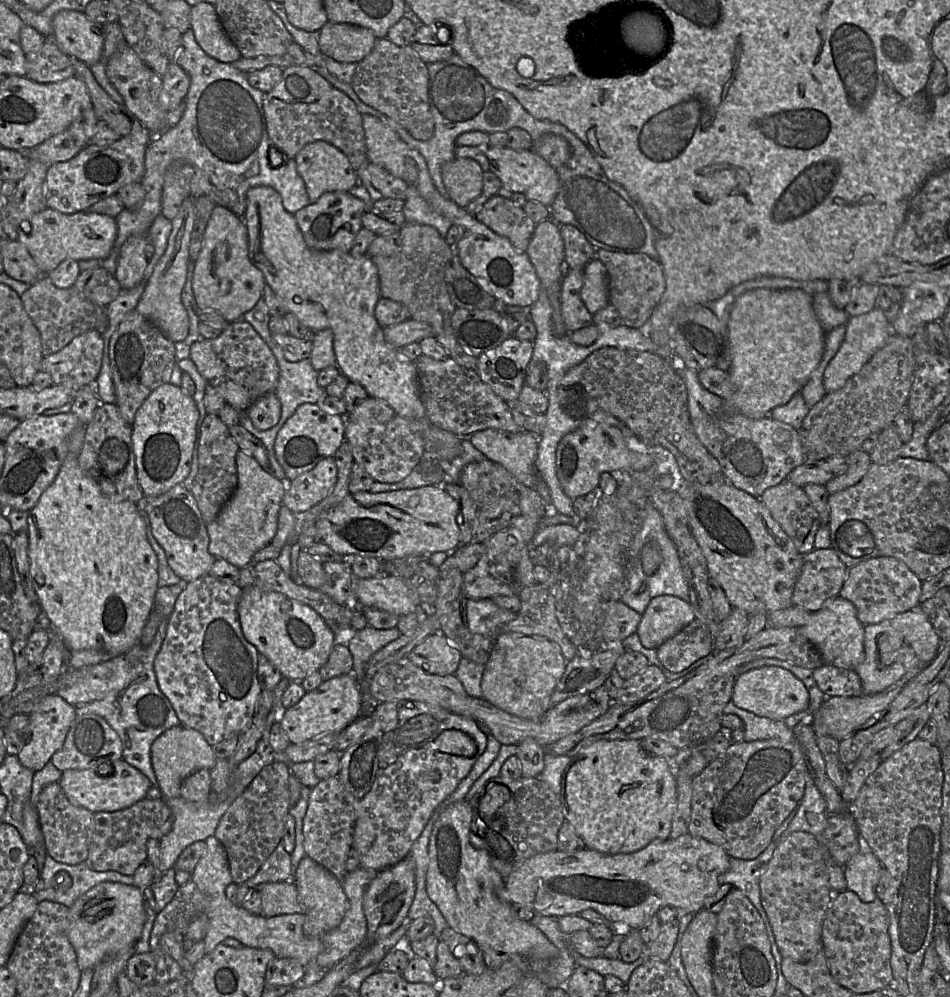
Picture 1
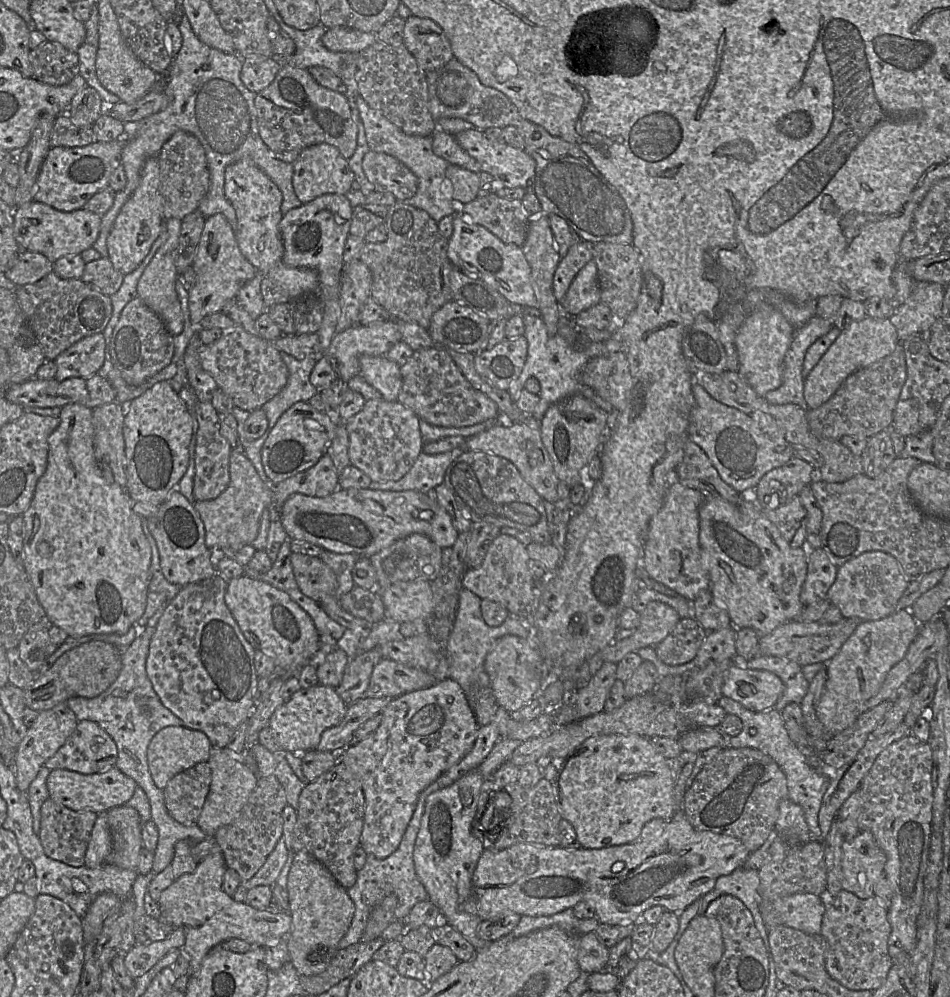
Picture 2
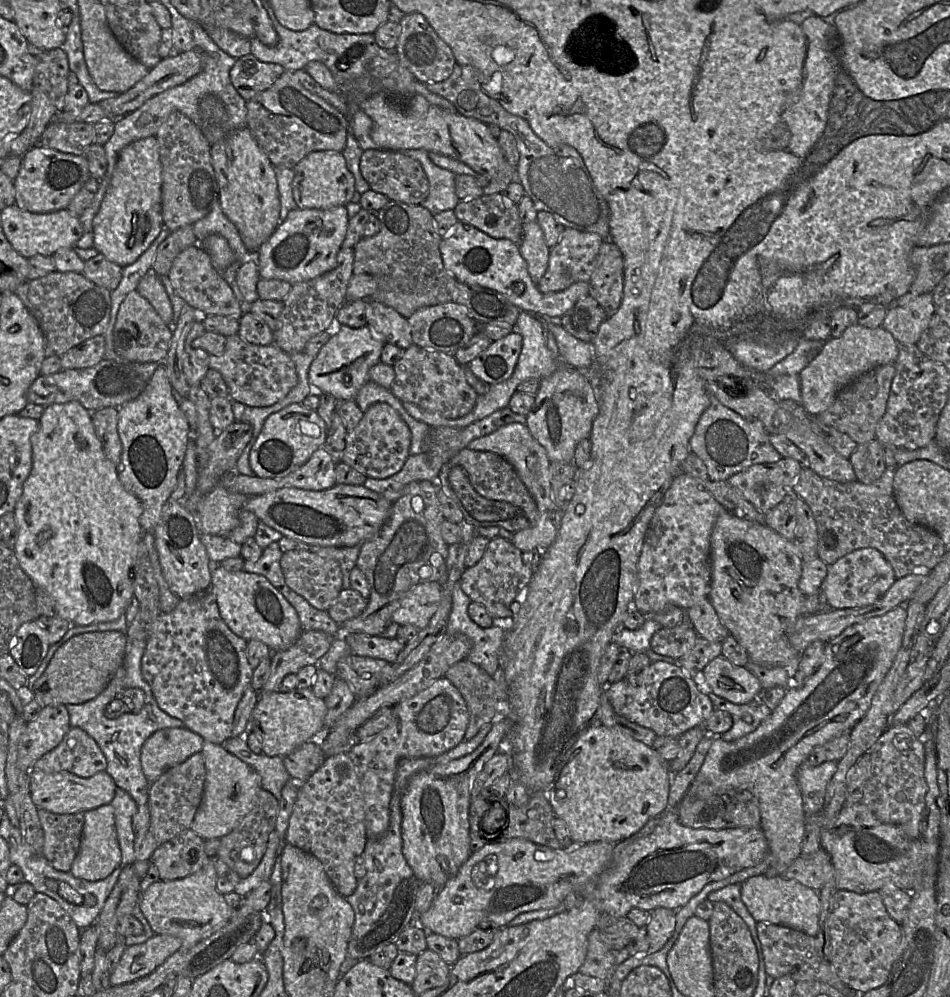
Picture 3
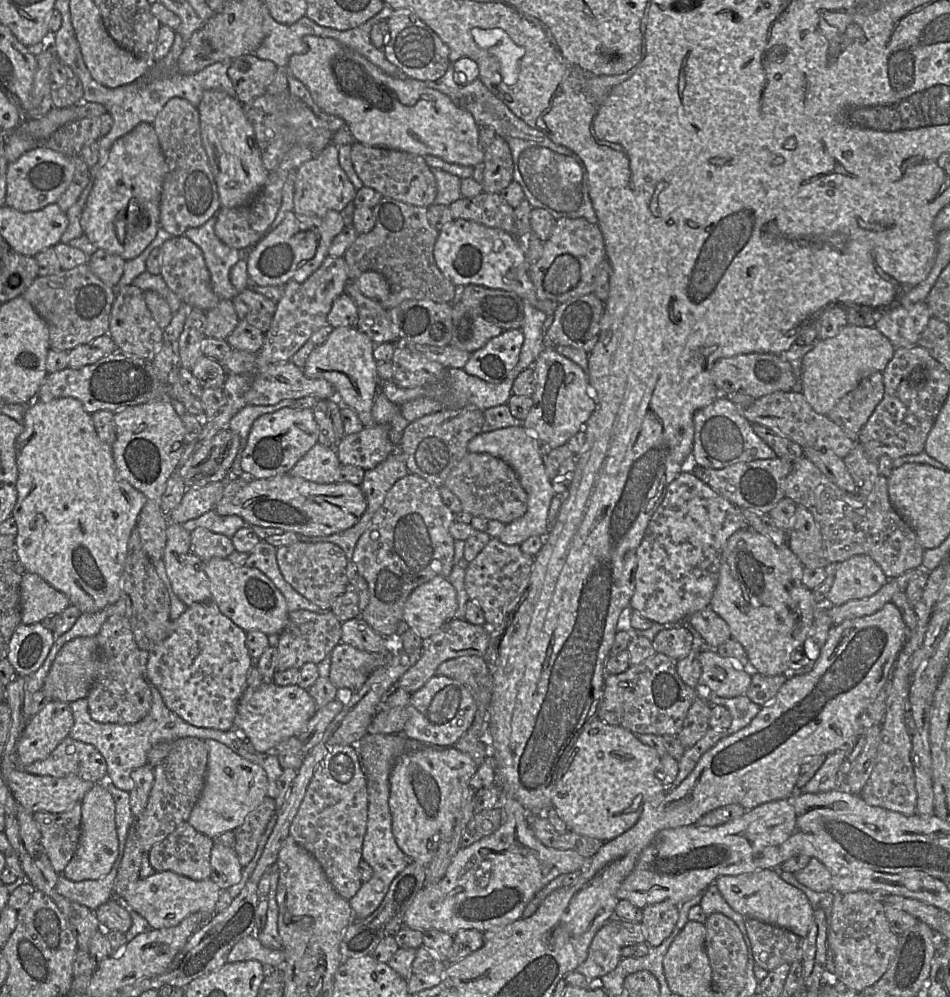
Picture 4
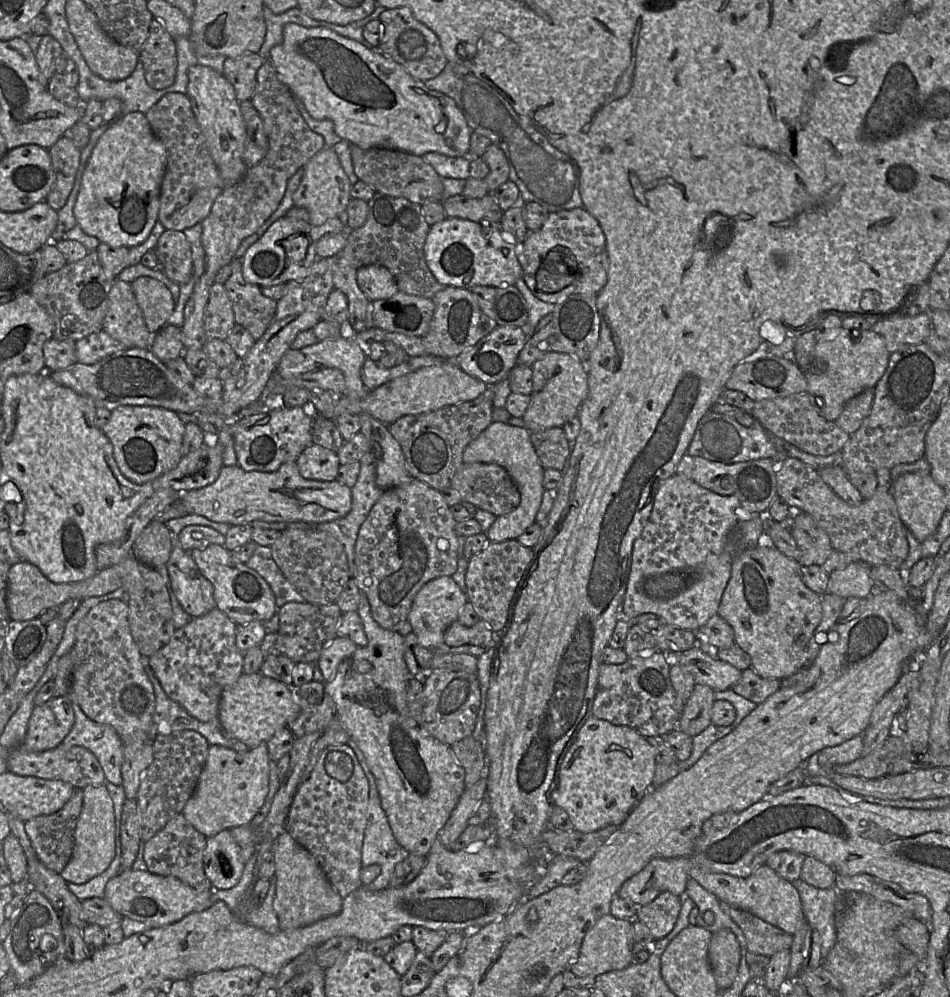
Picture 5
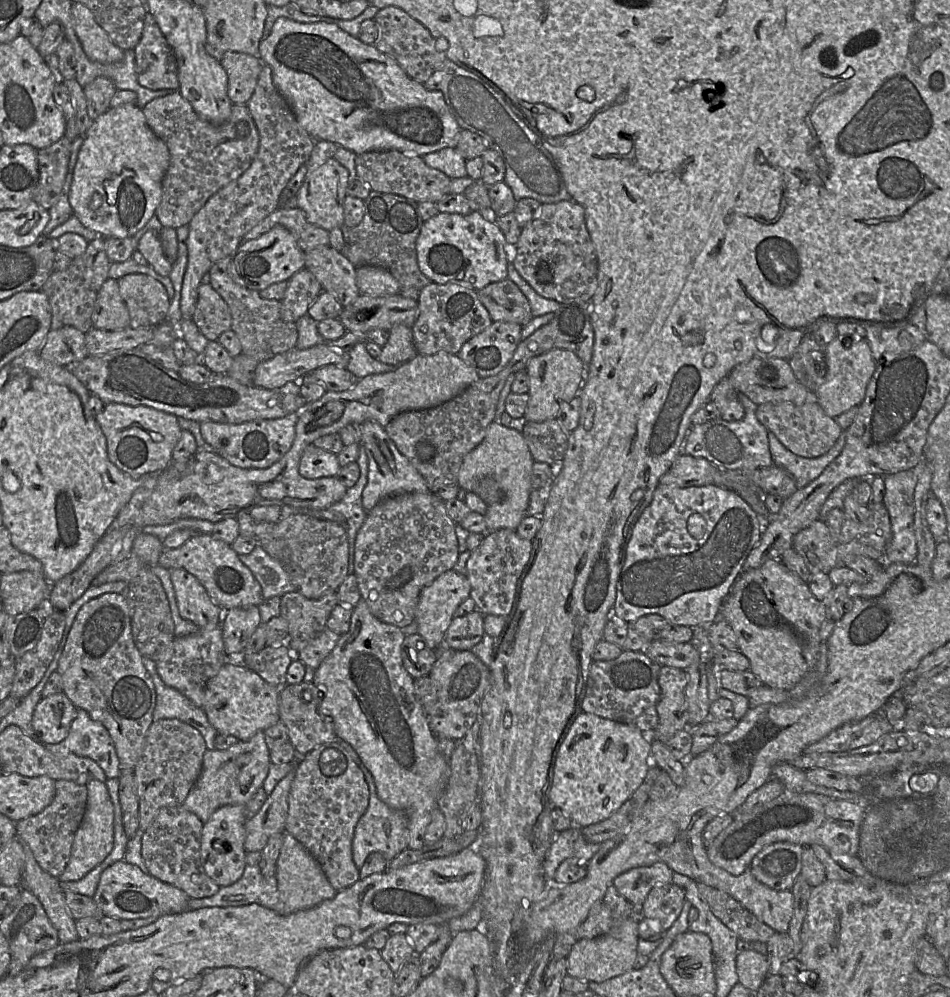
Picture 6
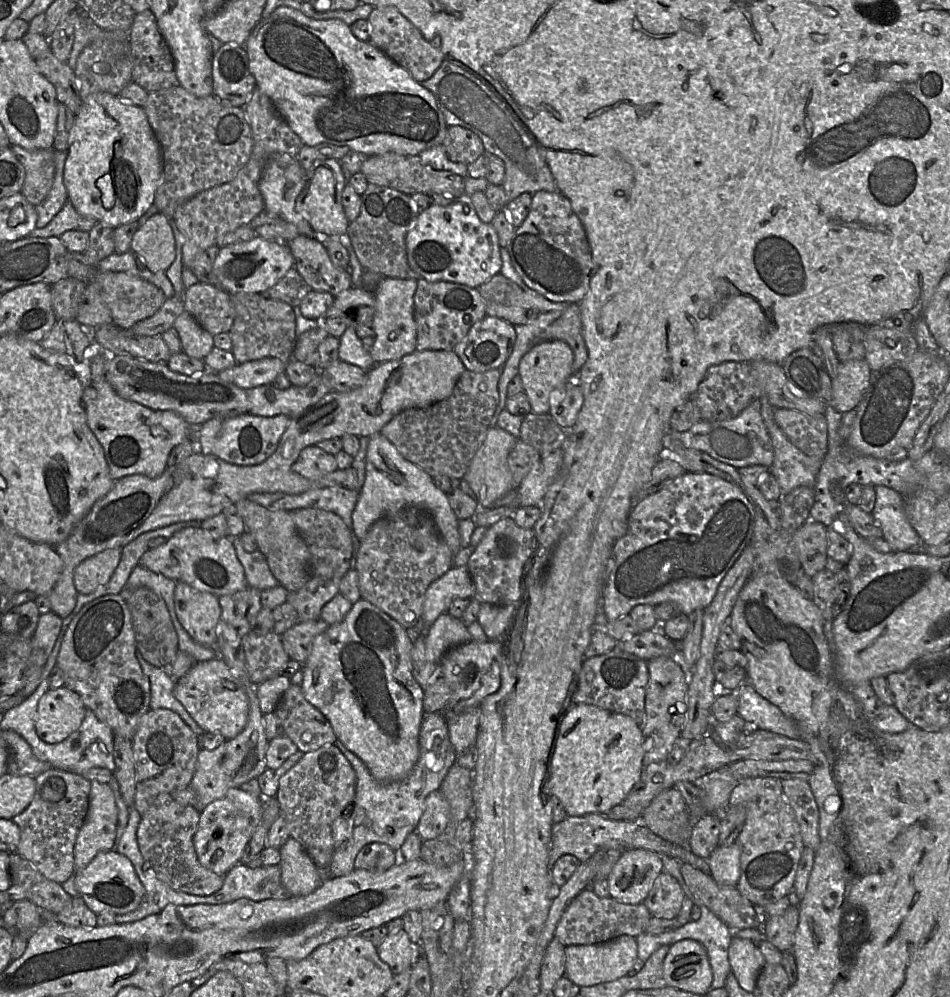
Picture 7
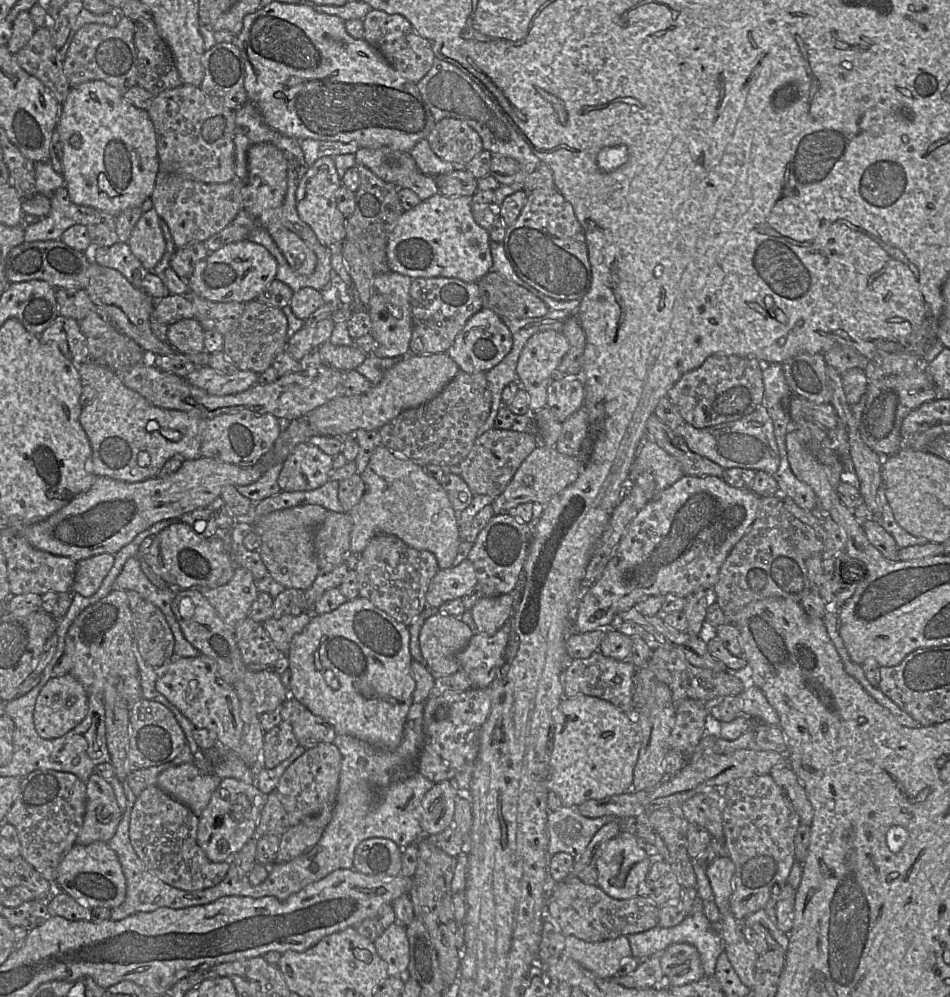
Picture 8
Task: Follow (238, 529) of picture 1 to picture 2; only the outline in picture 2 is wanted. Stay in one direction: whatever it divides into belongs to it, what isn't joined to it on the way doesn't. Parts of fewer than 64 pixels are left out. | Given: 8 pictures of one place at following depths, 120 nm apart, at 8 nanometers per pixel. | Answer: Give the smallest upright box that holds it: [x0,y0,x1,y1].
[194,447,272,550]

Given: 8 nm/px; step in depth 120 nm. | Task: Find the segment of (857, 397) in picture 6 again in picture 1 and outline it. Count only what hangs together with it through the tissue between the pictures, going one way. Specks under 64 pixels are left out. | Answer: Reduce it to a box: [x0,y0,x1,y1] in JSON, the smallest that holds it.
[823,307,891,393]

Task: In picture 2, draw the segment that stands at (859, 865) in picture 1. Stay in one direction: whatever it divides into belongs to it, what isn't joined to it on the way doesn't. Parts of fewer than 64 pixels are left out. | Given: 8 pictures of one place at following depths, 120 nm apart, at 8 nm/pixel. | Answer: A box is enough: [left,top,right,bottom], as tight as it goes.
[842,831,886,899]

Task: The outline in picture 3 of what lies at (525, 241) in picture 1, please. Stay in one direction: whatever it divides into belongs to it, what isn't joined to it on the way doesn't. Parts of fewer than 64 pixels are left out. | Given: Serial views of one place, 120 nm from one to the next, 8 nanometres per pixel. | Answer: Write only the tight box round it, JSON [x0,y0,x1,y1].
[453,193,524,244]

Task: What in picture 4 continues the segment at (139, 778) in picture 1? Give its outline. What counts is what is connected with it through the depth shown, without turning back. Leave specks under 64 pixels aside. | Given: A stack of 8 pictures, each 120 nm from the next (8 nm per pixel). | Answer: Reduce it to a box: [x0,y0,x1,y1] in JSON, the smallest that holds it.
[5,767,95,814]

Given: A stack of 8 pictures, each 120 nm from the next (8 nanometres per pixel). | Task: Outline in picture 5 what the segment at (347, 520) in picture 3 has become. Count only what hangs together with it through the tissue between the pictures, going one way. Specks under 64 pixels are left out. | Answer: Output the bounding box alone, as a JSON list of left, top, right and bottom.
[179,461,351,525]

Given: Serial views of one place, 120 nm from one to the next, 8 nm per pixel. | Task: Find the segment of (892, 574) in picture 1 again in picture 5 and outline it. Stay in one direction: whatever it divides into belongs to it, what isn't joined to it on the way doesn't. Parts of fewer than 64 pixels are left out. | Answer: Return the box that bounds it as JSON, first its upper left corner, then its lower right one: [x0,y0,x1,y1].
[827,562,874,599]

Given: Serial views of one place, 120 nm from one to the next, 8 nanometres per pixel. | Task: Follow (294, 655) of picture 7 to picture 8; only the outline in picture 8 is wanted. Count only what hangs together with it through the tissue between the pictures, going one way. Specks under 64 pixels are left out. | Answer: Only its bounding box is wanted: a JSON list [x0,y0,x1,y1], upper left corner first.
[262,614,312,655]

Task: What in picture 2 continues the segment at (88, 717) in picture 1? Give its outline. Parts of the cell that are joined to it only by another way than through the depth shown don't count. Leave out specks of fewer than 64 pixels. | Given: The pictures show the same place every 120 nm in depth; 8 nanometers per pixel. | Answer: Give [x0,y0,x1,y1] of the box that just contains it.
[44,720,117,774]

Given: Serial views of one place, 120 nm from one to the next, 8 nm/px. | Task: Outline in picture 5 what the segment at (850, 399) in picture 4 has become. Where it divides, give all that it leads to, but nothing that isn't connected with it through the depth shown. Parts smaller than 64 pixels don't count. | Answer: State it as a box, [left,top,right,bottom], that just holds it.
[834,388,874,434]

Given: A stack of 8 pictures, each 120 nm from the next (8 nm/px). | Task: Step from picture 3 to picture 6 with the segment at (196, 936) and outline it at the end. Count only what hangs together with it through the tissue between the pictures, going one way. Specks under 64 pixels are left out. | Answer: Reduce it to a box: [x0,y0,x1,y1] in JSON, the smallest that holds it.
[93,859,190,920]

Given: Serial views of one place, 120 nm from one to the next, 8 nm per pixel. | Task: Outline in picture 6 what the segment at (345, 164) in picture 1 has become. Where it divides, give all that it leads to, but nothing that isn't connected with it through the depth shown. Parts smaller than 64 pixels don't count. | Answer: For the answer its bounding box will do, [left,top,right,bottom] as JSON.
[296,157,349,231]

